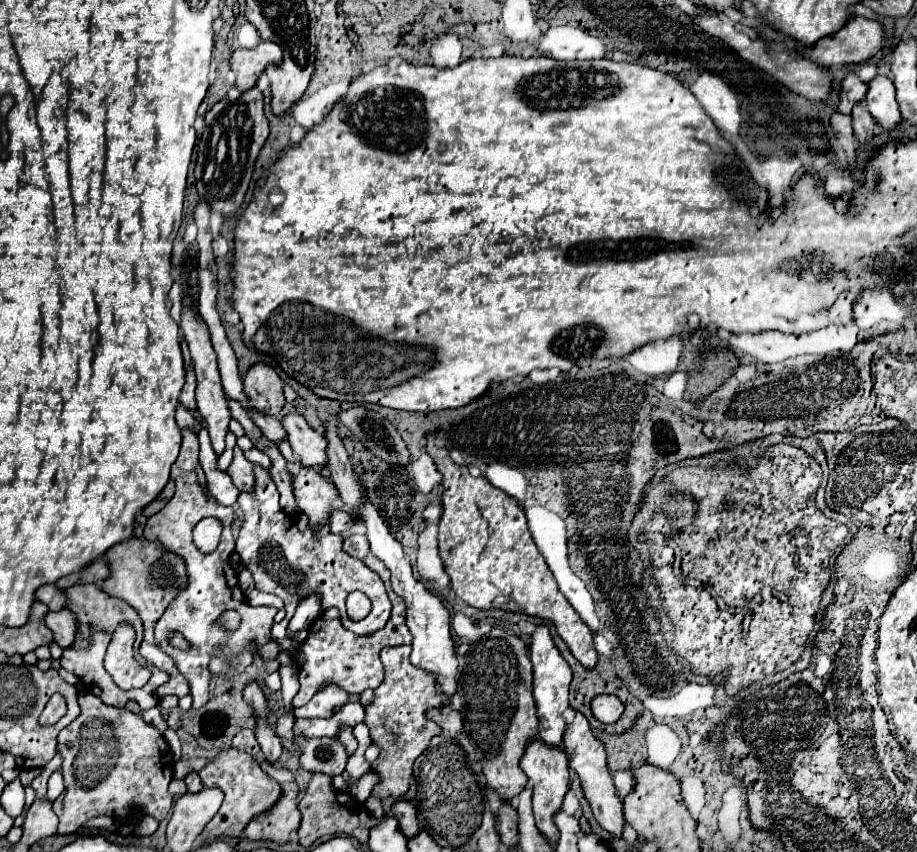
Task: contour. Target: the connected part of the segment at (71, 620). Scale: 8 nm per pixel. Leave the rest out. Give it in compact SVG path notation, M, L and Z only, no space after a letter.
M62 608L58 612L50 610L46 614L46 626L52 630L54 640L62 648L68 648L68 644L72 644L72 636L76 630L76 616L72 616L72 612L68 608Z

